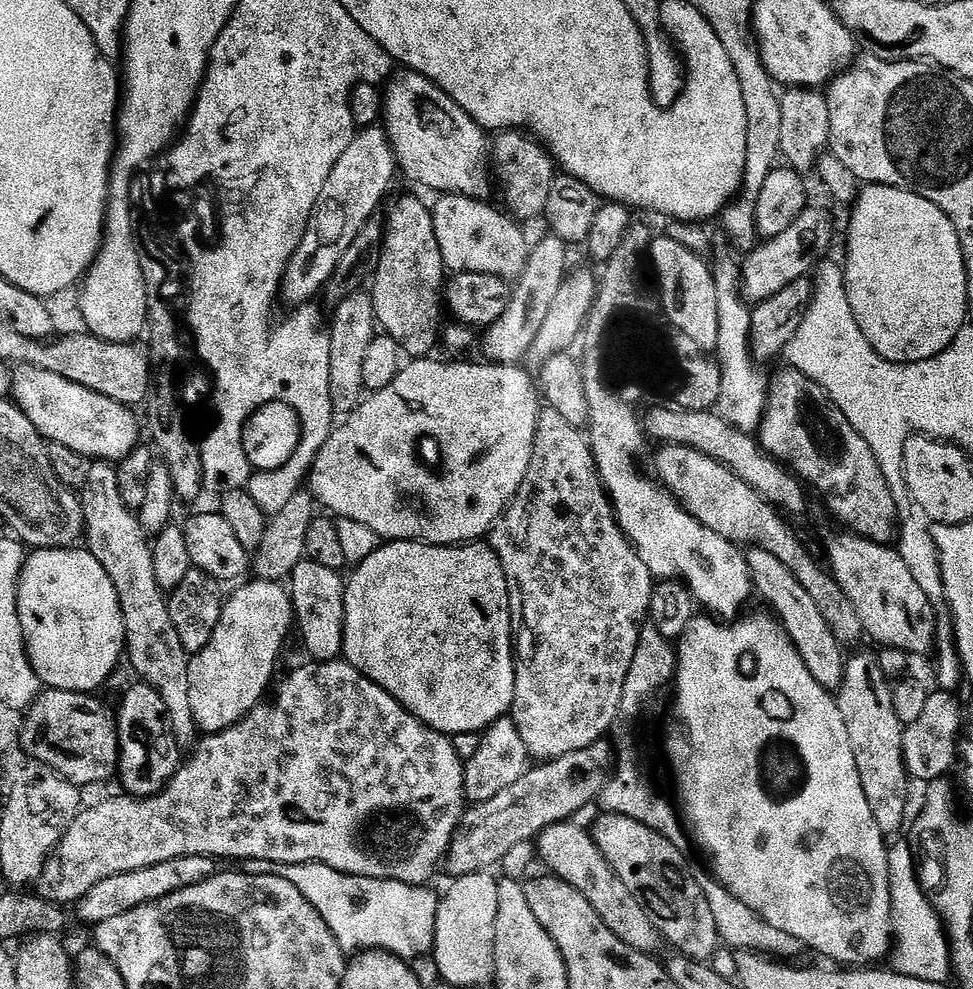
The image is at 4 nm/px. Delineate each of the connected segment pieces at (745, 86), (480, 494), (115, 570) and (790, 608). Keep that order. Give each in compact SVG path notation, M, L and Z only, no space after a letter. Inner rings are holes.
M740 4L736 8L728 8L728 16L724 12L707 12L705 18L712 24L718 34L718 38L726 46L726 52L730 54L732 65L736 67L740 85L742 86L742 98L746 102L746 122L748 133L746 134L746 166L744 167L744 179L748 181L748 204L752 200L759 200L759 192L765 178L777 167L780 153L782 110L777 85L774 79L764 68L764 64L758 55L757 49L748 41L750 29L744 24L744 12L740 12Z
M416 358L408 362L412 364L405 363L386 387L375 389L369 395L372 396L369 400L362 401L349 414L345 424L337 423L333 427L327 442L320 447L315 460L311 461L312 485L310 485L310 491L321 505L324 503L329 508L329 513L335 514L337 517L345 516L348 519L353 519L354 522L364 523L380 538L387 538L389 541L418 540L430 544L451 545L476 542L484 538L484 535L487 537L493 531L494 521L505 511L506 502L511 501L517 490L520 489L520 483L524 481L524 475L532 457L536 424L540 420L542 411L542 396L538 391L537 381L535 379L532 381L523 372L523 367L515 364L489 362L489 364L444 365L442 361L432 359ZM420 436L424 436L424 440L428 440L428 436L436 436L436 441L440 440L440 452L444 452L444 456L448 456L448 464L444 464L444 468L448 468L448 475L430 476L428 474L428 468L424 468L426 462L423 461L422 457L416 457L416 448L420 448Z
M95 459L88 465L87 479L80 489L84 512L85 541L87 549L98 558L103 569L114 582L119 604L122 606L125 636L160 636L160 628L174 628L169 616L168 601L155 576L152 546L146 540L145 525L128 508L120 490L119 473L113 463Z
M755 546L746 552L749 564L749 574L752 578L753 589L773 608L775 619L779 620L784 632L792 640L802 662L806 662L806 670L814 674L814 679L824 688L838 690L844 685L846 663L844 664L845 649L834 638L834 630L826 624L822 610L818 610L818 602L810 598L810 594L801 586L798 578L786 564L782 563L774 554Z

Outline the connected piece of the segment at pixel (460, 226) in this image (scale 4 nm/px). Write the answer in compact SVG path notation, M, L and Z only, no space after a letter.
M444 194L439 197L436 208L431 209L432 225L436 231L436 241L442 250L445 265L452 270L465 272L489 272L491 276L501 278L515 277L524 269L530 249L529 242L524 241L524 232L508 216L503 216L496 208L491 208L490 203L483 199L459 194Z

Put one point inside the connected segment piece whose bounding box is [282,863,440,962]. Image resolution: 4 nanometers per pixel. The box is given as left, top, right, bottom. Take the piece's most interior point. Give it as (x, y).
(399, 918)

